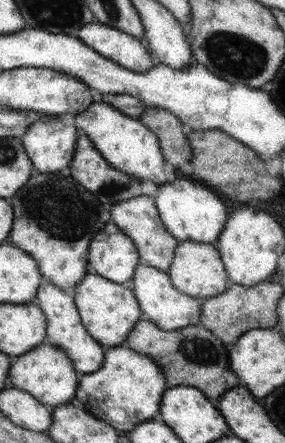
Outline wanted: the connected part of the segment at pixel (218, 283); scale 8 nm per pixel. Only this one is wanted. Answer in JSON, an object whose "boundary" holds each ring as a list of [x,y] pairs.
{"boundary":[[[194,241],[180,242],[174,253],[174,259],[171,262],[170,274],[174,286],[179,291],[195,298],[214,298],[229,289],[228,272],[225,263],[222,262],[221,254],[215,244],[199,243]]]}

